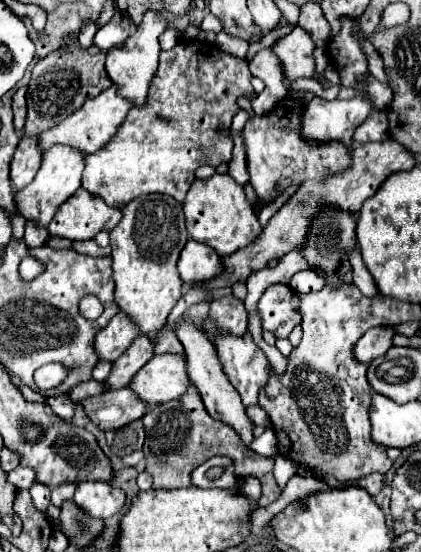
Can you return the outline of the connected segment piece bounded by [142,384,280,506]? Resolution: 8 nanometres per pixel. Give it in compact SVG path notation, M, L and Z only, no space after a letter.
M190 384L188 390L166 404L152 406L144 414L144 428L146 428L146 442L144 442L144 454L146 454L146 470L152 474L154 490L160 488L186 488L192 486L190 474L196 466L206 462L212 456L228 456L234 462L234 476L240 476L242 480L248 476L254 476L262 484L262 498L260 506L272 504L280 496L280 488L272 476L274 460L264 458L252 450L246 448L246 444L240 440L240 436L220 420L214 420L208 416L200 392L196 392L196 386Z

